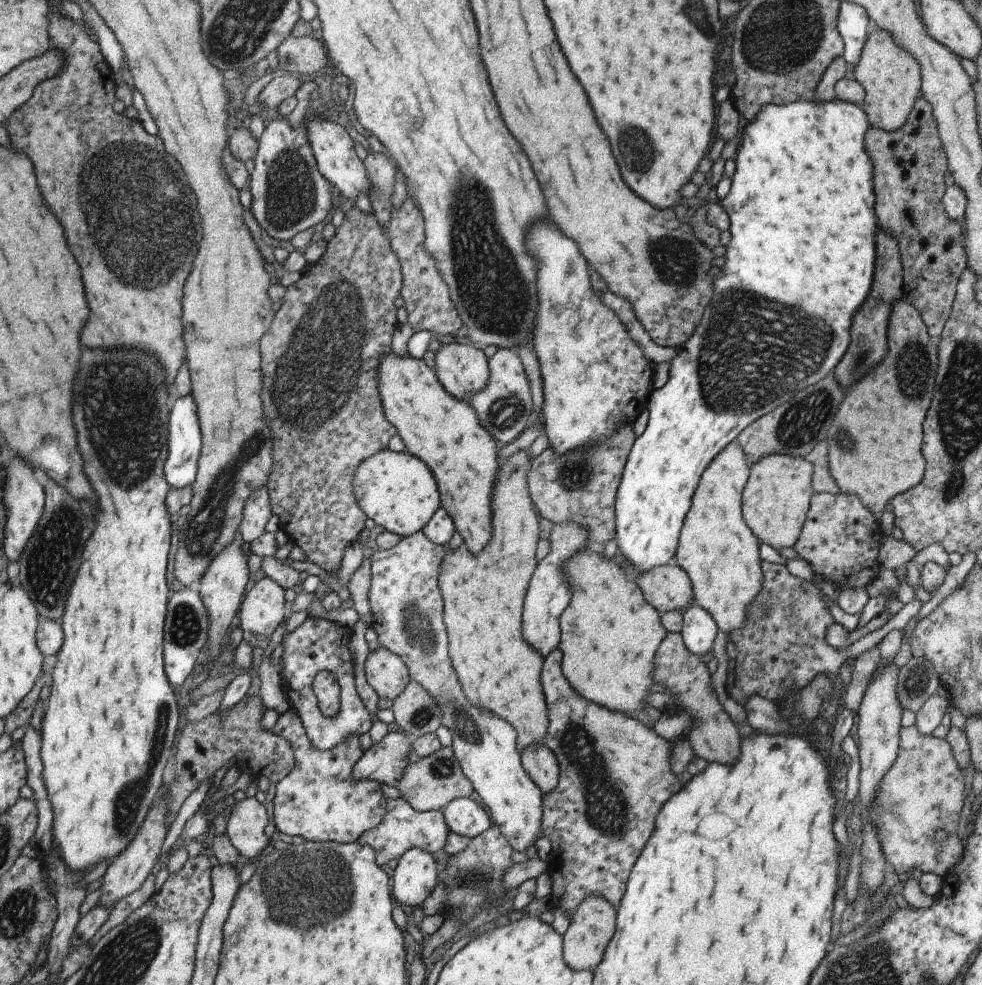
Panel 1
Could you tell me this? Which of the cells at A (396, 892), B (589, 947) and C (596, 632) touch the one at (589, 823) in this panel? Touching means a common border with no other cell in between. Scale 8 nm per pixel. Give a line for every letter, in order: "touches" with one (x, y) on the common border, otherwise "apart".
A: apart
B: touches (597, 896)
C: touches (574, 689)

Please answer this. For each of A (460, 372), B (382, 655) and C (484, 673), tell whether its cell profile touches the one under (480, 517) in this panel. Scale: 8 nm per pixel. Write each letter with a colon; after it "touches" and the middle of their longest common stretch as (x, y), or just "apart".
A: touches (442, 385)
B: apart
C: touches (490, 517)

